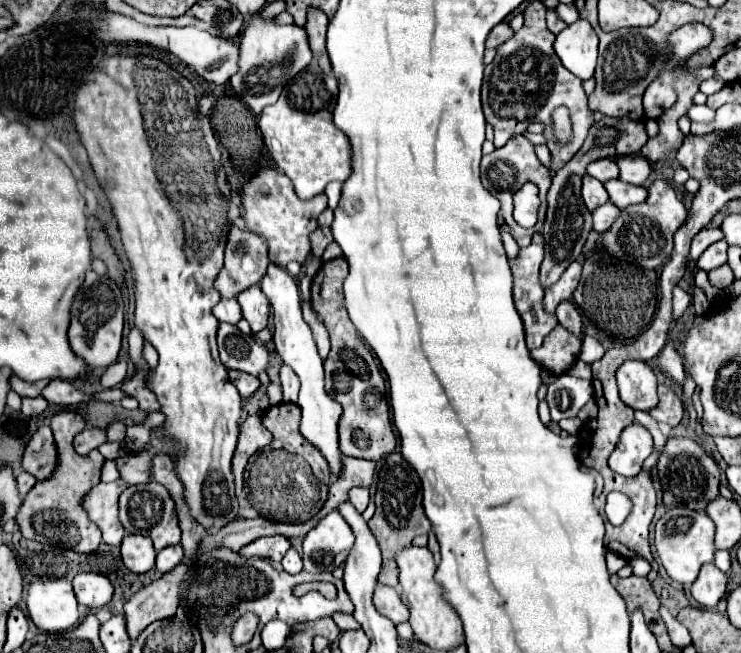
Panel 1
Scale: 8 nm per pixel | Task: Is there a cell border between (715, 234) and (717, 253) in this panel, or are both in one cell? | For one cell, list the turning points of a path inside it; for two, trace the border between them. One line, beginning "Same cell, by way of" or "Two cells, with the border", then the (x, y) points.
Two cells, with the border (694, 264), (698, 261), (698, 258), (703, 254), (703, 251), (705, 251), (707, 247), (710, 247), (713, 243), (716, 243), (721, 239), (724, 239)

